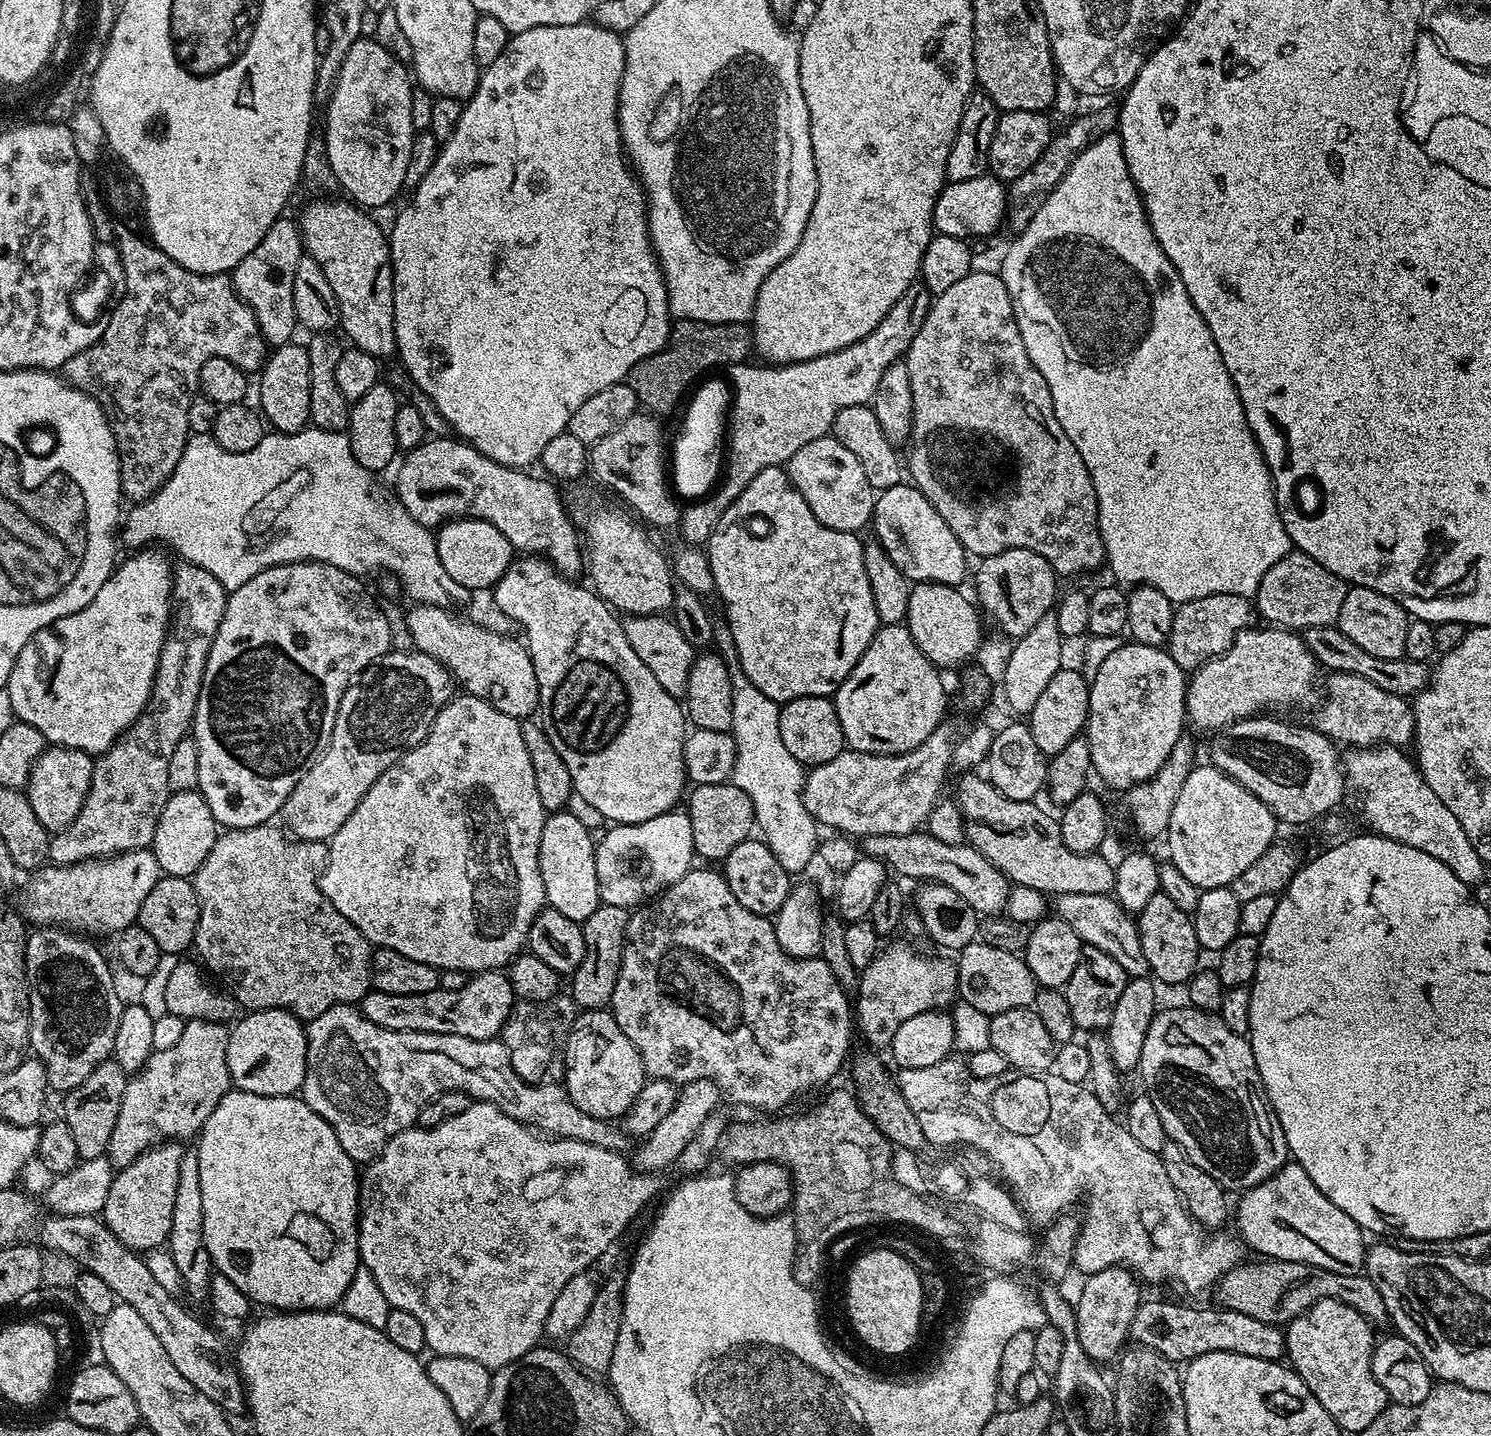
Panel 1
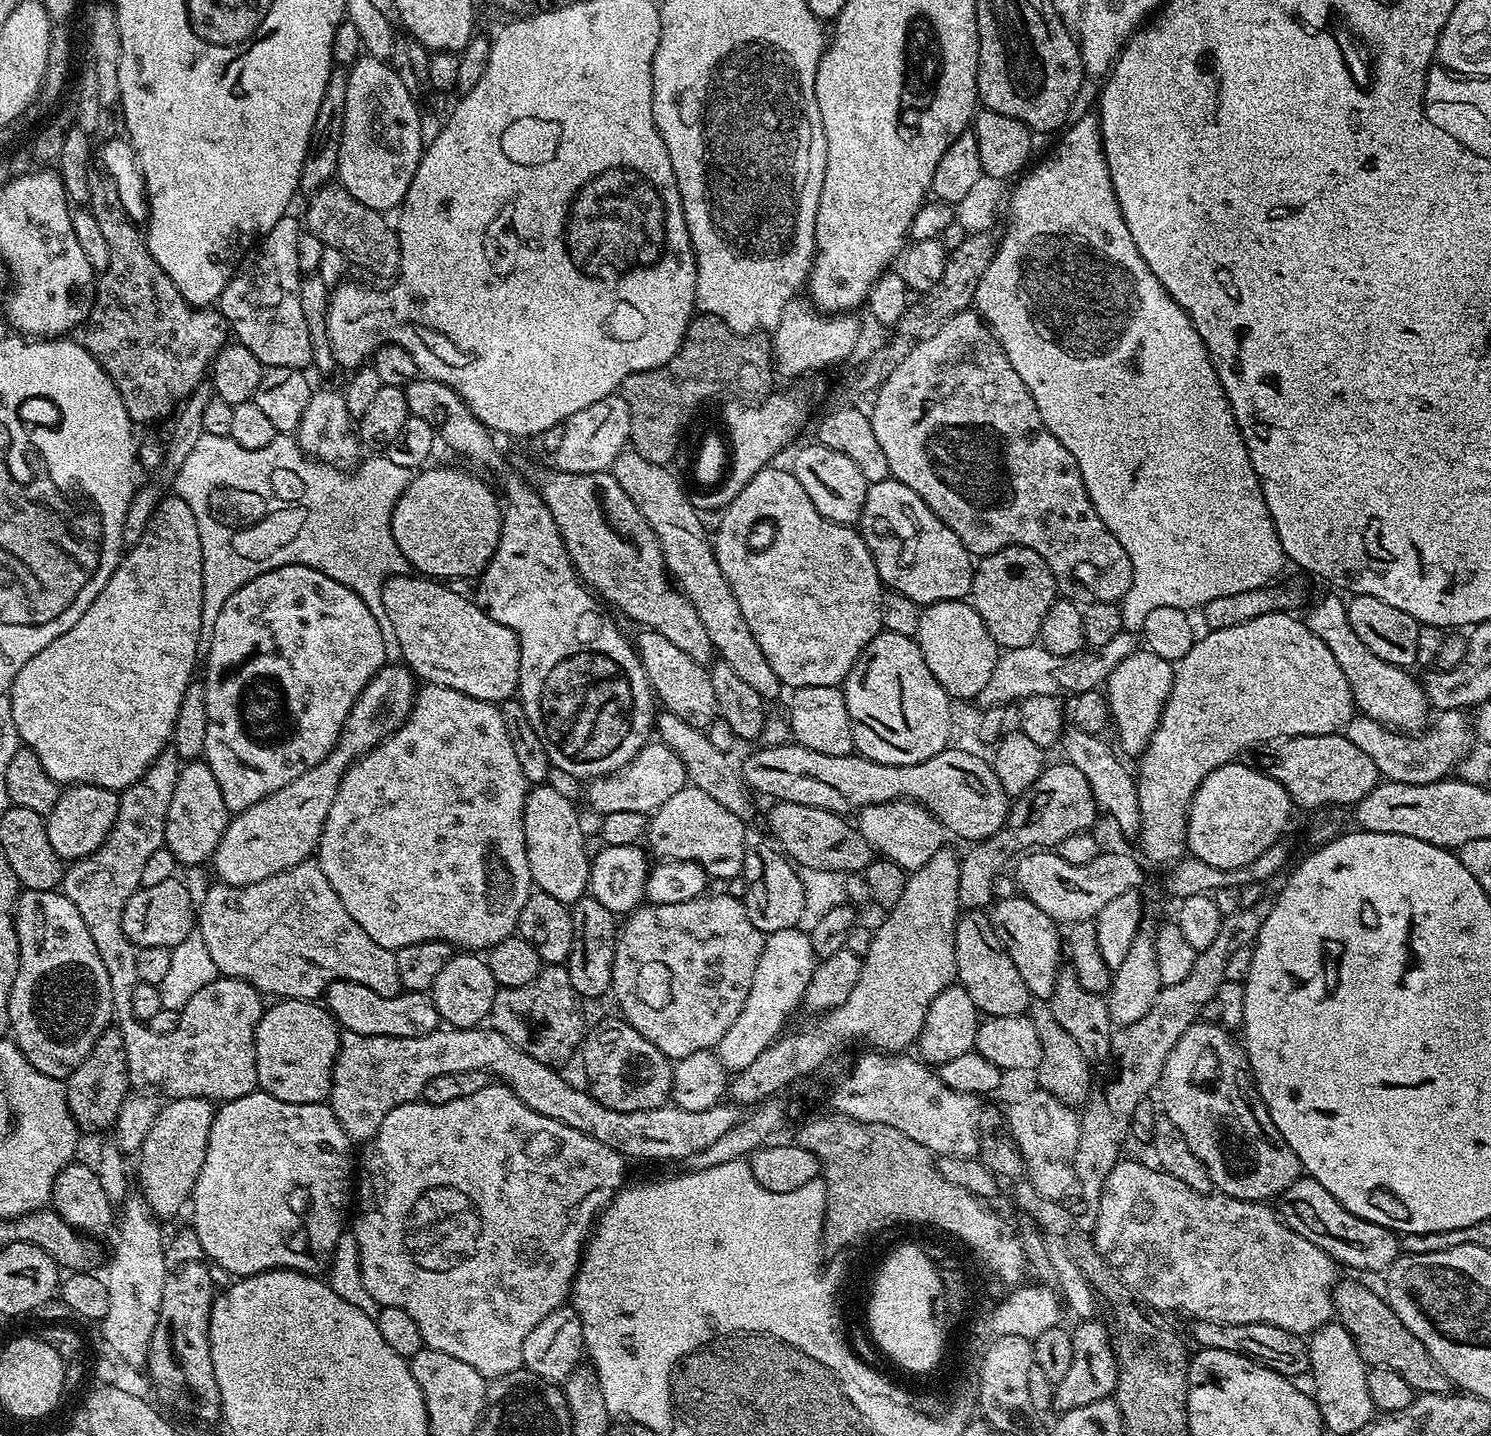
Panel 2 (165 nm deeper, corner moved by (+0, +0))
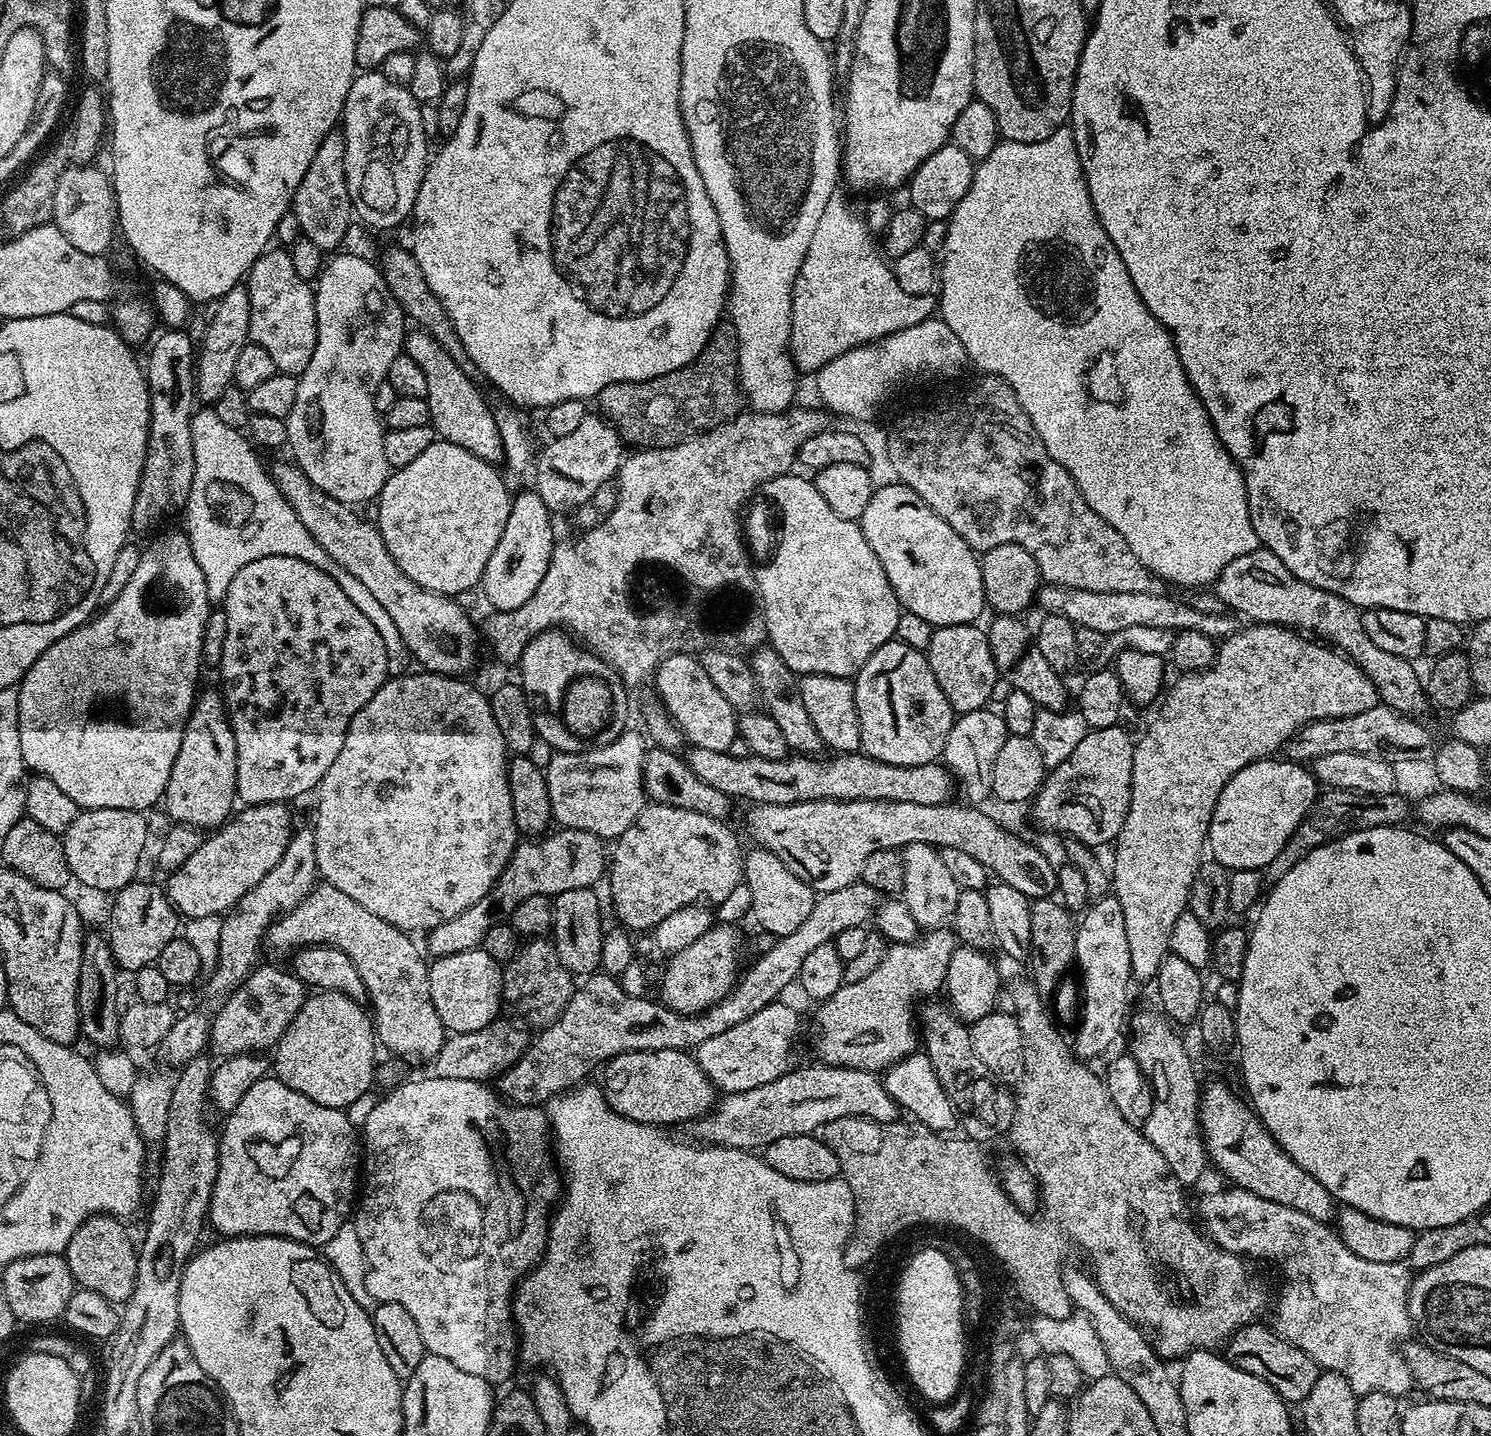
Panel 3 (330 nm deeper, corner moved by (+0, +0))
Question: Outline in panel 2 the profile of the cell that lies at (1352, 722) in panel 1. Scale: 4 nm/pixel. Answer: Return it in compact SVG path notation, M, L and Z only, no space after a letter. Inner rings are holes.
M1446 710L1433 715L1427 727L1415 734L1397 732L1369 716L1356 714L1348 724L1346 735L1358 750L1362 750L1362 754L1374 761L1384 780L1407 784L1429 784L1445 779L1451 773L1448 771L1452 767L1453 771L1468 755L1474 739L1469 717L1461 710Z

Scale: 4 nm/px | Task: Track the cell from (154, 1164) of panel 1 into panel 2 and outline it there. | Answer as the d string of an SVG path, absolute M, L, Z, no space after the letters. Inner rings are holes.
M201 1096L190 1098L172 1098L161 1103L158 1118L154 1118L154 1126L150 1126L150 1134L146 1134L146 1142L142 1142L138 1153L140 1159L139 1195L144 1197L150 1206L152 1215L157 1218L176 1216L180 1207L187 1205L192 1198L192 1191L198 1182L198 1174L202 1174L202 1162L206 1162L206 1146L210 1142L210 1126L216 1117L217 1105Z

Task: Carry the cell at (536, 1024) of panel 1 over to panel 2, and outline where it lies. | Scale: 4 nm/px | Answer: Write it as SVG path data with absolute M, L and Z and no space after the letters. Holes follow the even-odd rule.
M550 964L541 967L538 978L534 978L534 982L526 982L526 986L497 987L490 1024L515 1048L530 1054L530 1058L543 1064L561 1066L575 1052L577 1055L586 1035L584 1012L580 1004L581 997L577 996L570 982L567 967Z

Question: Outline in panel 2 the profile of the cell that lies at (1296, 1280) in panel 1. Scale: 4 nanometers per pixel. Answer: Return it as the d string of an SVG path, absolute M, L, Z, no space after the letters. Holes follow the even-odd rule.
M1341 1279L1337 1283L1336 1289L1332 1291L1335 1319L1354 1338L1354 1346L1358 1346L1358 1354L1365 1364L1377 1368L1389 1368L1398 1374L1402 1374L1402 1378L1406 1378L1406 1382L1412 1387L1413 1393L1447 1393L1450 1388L1450 1381L1446 1378L1446 1374L1442 1374L1442 1370L1437 1368L1430 1358L1426 1346L1422 1346L1422 1342L1418 1342L1418 1338L1414 1338L1414 1334L1410 1334L1410 1330L1406 1330L1406 1326L1402 1326L1402 1318L1398 1318L1398 1314L1394 1314L1394 1310L1388 1305L1387 1299L1377 1289L1376 1292L1372 1288L1367 1288L1364 1284L1359 1284L1356 1280L1344 1279Z

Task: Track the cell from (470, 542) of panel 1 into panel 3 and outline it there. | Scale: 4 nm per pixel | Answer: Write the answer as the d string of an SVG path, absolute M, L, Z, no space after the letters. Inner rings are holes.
M438 438L416 461L410 462L410 466L397 468L389 475L378 497L378 527L386 542L386 550L390 550L390 558L394 558L410 582L418 582L418 586L426 590L456 598L459 592L468 592L483 581L486 562L490 562L490 554L494 554L502 539L514 499L500 477L500 470L497 465L478 458L478 454L470 454L470 450L462 450L462 446Z

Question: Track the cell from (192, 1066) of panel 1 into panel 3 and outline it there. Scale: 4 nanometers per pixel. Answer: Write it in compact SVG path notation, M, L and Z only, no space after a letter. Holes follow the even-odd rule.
M263 964L253 968L211 1017L208 1044L217 1052L217 1057L241 1056L243 1052L260 1054L271 1049L282 1038L288 1024L294 1022L294 1014L298 1014L304 1004L306 986L291 970L284 969L283 972L272 964Z

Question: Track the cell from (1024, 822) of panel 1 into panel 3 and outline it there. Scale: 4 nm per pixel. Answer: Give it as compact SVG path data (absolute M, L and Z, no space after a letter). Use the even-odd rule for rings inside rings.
M689 747L686 759L690 770L702 778L714 790L722 790L730 798L736 796L740 800L748 800L754 804L793 804L807 800L889 800L890 802L918 802L921 806L938 806L947 804L954 796L954 777L943 763L933 762L922 766L894 766L881 760L874 760L867 754L850 752L847 754L829 755L829 760L820 756L801 756L789 754L780 760L762 758L749 755L743 758L734 758L726 752L706 750L705 748Z

